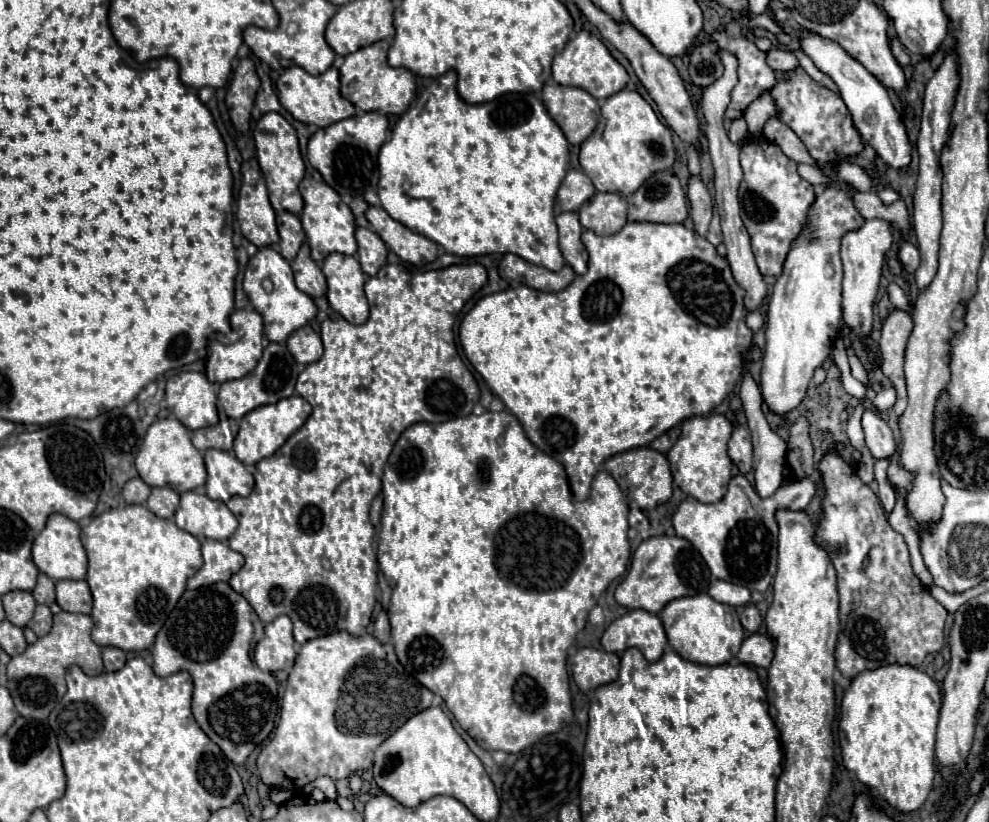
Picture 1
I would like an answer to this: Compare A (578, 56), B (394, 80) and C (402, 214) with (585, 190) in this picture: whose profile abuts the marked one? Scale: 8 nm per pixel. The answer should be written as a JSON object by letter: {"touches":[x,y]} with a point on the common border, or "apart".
{"A":"apart","B":"apart","C":{"touches":[558,189]}}

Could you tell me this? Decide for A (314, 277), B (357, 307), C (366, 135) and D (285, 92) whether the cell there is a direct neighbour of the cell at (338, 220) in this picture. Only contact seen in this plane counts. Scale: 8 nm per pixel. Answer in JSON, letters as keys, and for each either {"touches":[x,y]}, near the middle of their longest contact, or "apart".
{"A":{"touches":[310,254]},"B":{"touches":[337,252]},"C":{"touches":[333,189]},"D":"apart"}

